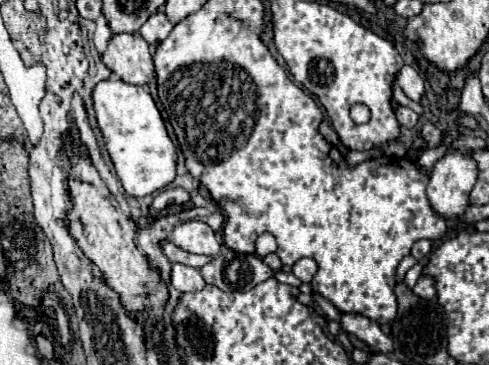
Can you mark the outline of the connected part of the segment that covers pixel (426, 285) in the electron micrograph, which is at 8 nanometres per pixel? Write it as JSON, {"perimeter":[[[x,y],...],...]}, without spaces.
{"perimeter":[[[420,276],[420,280],[416,282],[416,286],[412,288],[412,292],[416,292],[416,296],[424,296],[426,300],[434,298],[436,296],[436,290],[434,290],[434,280],[430,276]]]}

